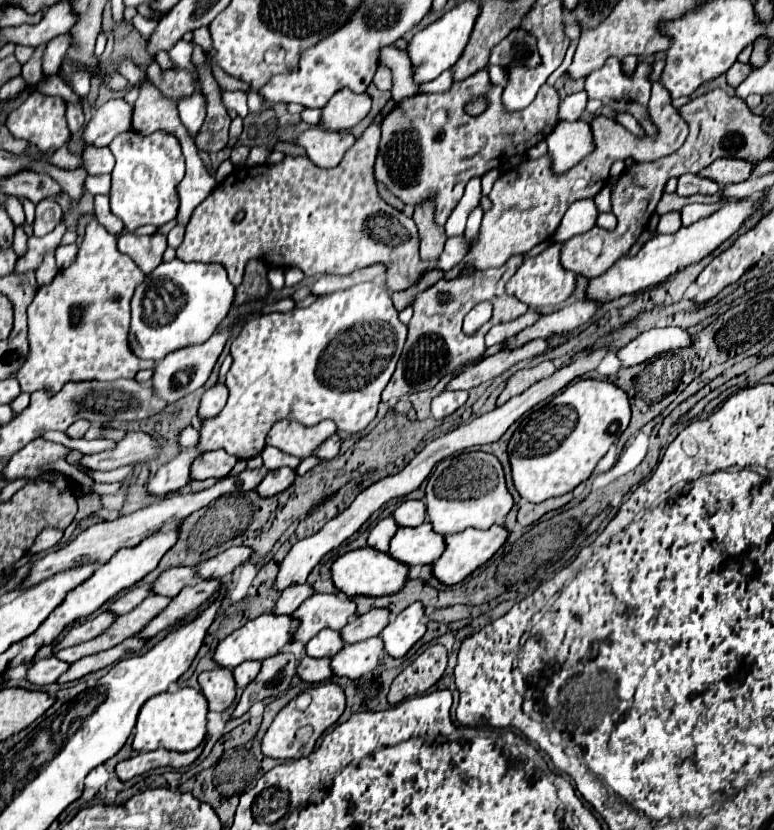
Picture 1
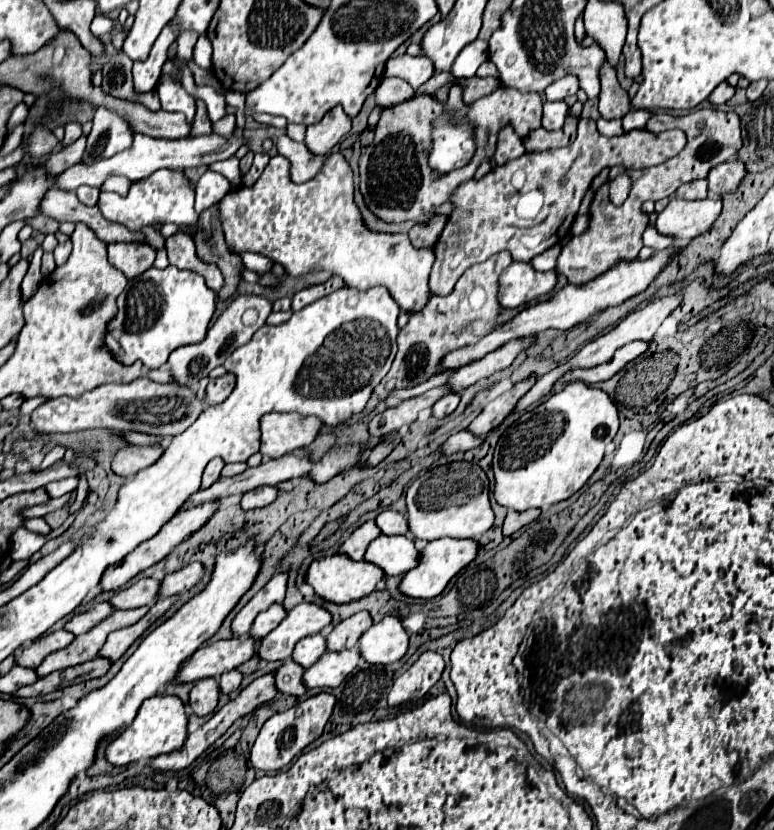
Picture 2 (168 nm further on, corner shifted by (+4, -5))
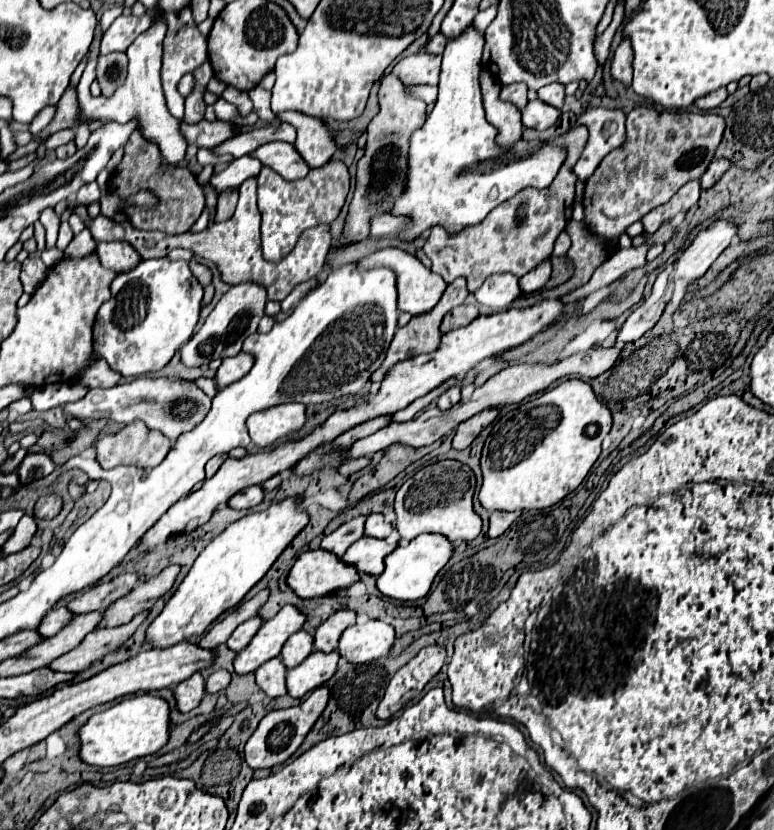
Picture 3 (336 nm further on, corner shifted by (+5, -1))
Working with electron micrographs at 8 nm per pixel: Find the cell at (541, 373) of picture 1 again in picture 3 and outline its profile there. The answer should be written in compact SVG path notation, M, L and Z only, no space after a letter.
M486 409L486 411L480 411L480 413L476 413L474 417L470 417L468 421L464 421L464 423L460 423L458 425L458 431L456 431L456 435L454 435L454 441L452 441L452 447L454 449L466 449L466 447L470 447L470 443L498 417L498 413L500 413L500 409Z

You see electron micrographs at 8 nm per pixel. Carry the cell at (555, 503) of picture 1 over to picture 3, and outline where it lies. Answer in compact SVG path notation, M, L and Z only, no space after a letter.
M494 511L490 513L490 537L500 537L516 519L520 517L520 511L516 513L504 513L504 511Z

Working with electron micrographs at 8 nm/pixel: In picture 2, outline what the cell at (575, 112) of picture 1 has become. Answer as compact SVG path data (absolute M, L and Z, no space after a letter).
M545 101L545 103L543 103L541 127L543 127L543 129L547 129L547 131L561 129L561 127L563 127L563 121L565 121L567 111L569 111L569 107L565 105L565 101L555 101L555 103Z

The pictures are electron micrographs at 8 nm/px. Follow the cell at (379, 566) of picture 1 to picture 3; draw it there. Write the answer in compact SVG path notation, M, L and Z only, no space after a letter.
M324 549L302 553L288 573L288 585L302 599L332 595L356 581L360 581L356 567Z

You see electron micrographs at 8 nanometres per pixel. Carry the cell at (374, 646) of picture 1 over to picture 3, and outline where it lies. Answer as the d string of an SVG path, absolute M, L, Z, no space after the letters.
M312 651L298 667L288 671L288 695L290 697L304 697L306 693L324 685L336 671L338 671L340 653L320 653Z

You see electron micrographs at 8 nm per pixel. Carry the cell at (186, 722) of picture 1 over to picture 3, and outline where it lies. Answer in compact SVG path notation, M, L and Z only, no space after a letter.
M150 693L134 695L112 705L104 713L92 715L90 721L80 729L80 739L80 757L90 765L112 767L152 755L160 751L170 739L170 705L166 699Z

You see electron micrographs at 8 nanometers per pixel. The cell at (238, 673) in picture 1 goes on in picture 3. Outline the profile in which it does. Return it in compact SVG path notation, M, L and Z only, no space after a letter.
M226 669L214 671L208 679L206 679L206 691L208 693L220 693L230 685L230 673Z

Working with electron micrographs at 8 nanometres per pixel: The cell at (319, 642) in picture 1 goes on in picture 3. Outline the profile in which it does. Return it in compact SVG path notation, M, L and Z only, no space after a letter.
M296 631L284 645L280 657L288 669L300 665L314 651L314 637L308 631Z

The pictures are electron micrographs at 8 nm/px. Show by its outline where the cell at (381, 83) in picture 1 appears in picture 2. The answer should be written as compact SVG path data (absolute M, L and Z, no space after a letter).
M385 77L379 87L375 89L375 97L377 103L381 107L389 107L389 105L397 105L405 99L411 99L415 95L415 89L403 81L403 79L395 79L395 77Z

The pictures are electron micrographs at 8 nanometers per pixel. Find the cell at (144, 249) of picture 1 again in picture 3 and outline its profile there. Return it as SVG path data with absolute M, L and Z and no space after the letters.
M112 241L112 243L98 243L96 247L100 261L106 269L112 269L116 273L124 273L134 269L142 257L138 255L138 251L124 241Z

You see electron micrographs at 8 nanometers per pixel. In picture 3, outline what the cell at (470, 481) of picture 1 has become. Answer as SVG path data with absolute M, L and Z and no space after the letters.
M438 461L426 465L406 479L396 493L396 529L404 541L422 533L442 533L452 541L470 541L482 533L482 517L474 511L472 499L476 491L474 471L460 461Z

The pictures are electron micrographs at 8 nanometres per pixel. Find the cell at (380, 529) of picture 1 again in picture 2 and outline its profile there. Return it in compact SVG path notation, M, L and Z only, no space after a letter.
M365 521L361 527L357 527L347 539L345 543L339 547L339 553L355 559L355 561L361 561L363 555L365 555L365 549L367 545L377 539L381 535L379 527L375 525L375 521Z

